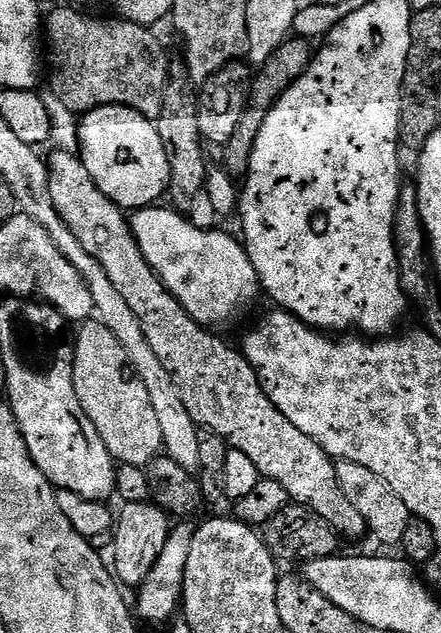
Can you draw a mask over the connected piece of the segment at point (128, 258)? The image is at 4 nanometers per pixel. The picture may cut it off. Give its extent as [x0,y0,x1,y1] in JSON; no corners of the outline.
[48,149,368,539]

